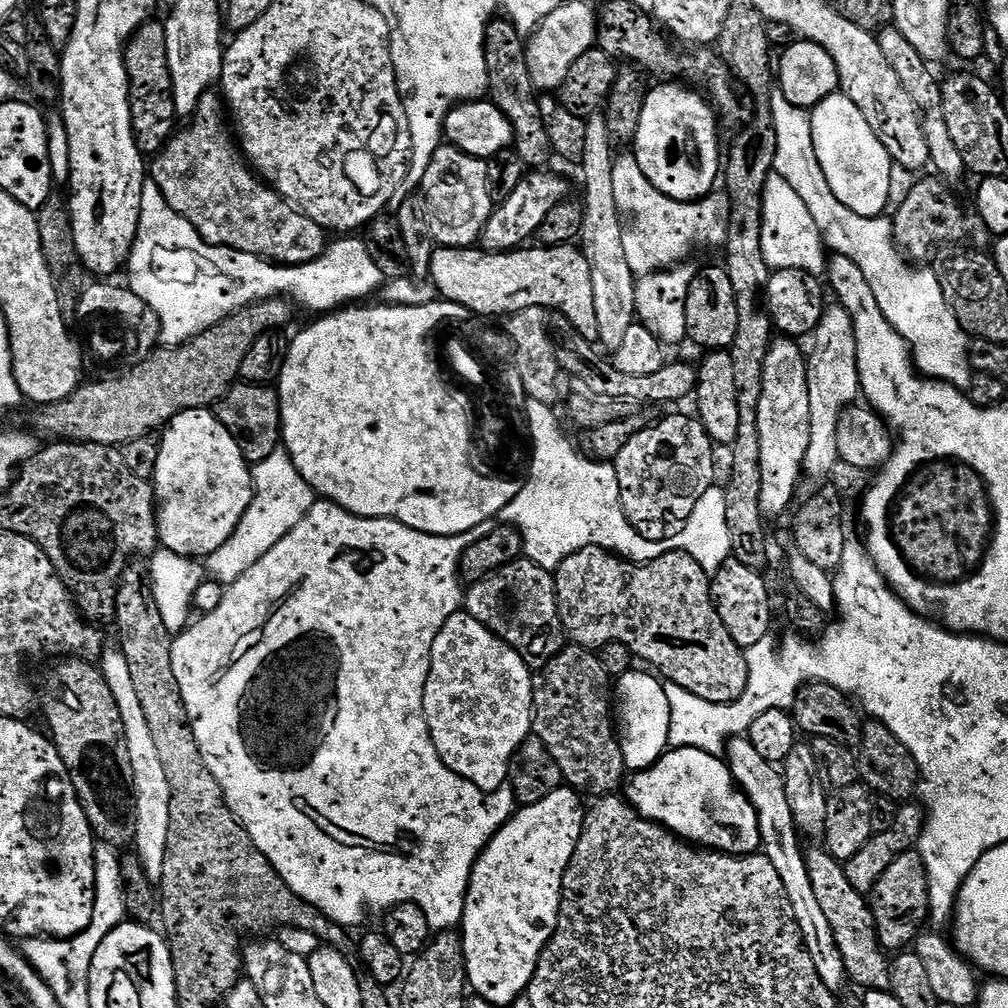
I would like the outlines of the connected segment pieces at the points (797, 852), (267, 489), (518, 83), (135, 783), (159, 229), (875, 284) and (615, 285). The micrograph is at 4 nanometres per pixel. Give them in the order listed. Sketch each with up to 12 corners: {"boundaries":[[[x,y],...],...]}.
{"boundaries":[[[744,736],[726,763],[758,814],[760,848],[798,918],[818,978],[849,983],[810,883],[784,773]],[[287,451],[252,468],[252,505],[206,557],[223,586],[306,518],[317,499]],[[507,18],[484,35],[488,92],[532,170],[554,153],[526,40]],[[119,647],[100,673],[114,694],[132,771],[134,851],[162,878],[170,782]],[[151,180],[130,260],[184,264],[177,348],[257,300],[312,314],[367,301],[386,281],[363,239],[273,264],[206,243]],[[773,91],[774,172],[866,274],[917,372],[967,390],[970,340],[891,219],[834,198],[809,109]],[[587,117],[580,249],[598,342],[637,321],[636,275],[613,191],[614,141]]]}

